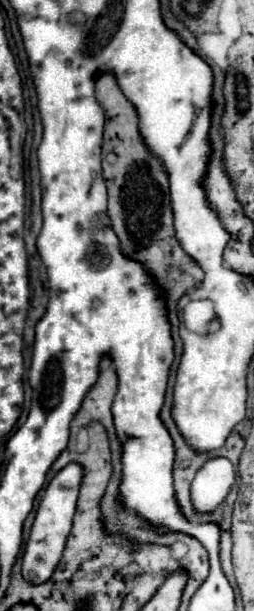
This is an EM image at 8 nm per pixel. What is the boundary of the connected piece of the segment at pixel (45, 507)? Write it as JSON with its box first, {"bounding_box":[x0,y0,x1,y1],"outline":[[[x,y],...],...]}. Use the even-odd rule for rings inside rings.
{"bounding_box":[21,463,83,585],"outline":[[[69,463],[65,469],[61,469],[51,479],[51,483],[45,489],[45,495],[37,507],[37,515],[35,515],[35,521],[31,527],[31,535],[29,535],[29,541],[27,541],[27,547],[23,553],[23,565],[21,565],[23,579],[31,585],[45,583],[53,575],[53,571],[61,559],[65,541],[71,531],[73,515],[75,515],[75,503],[77,503],[77,495],[79,495],[81,477],[83,477],[83,469],[77,463]]]}

